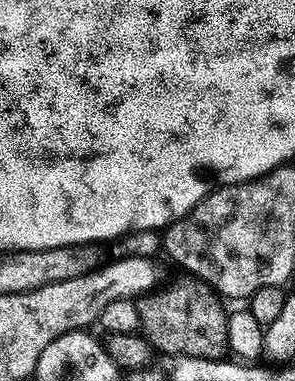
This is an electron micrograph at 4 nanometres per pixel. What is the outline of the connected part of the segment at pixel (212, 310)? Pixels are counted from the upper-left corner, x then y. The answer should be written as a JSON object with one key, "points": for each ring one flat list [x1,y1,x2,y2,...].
{"points":[[191,275,183,279,185,281,172,281,164,286,161,284,136,301,137,313,140,316,139,332,157,354,169,357,197,357,211,361,221,360,229,352,228,313,226,308,224,309,225,302,203,281]]}

